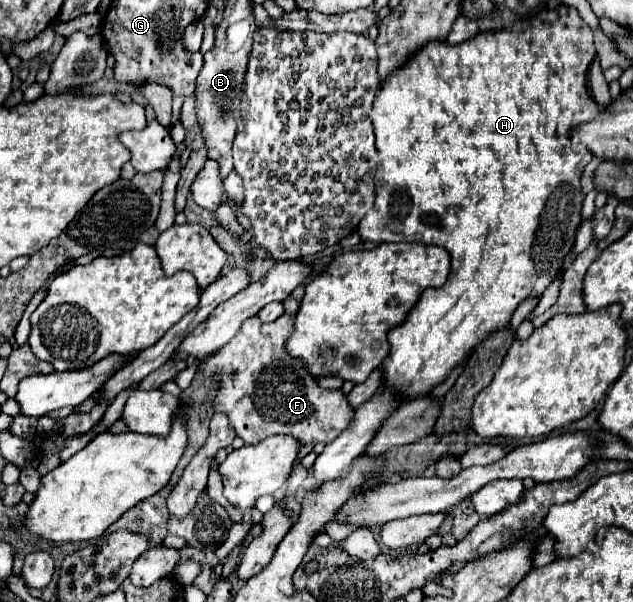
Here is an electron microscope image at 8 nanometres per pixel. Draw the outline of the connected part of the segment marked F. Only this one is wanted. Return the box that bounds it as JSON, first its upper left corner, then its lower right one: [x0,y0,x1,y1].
[200,313,354,445]

